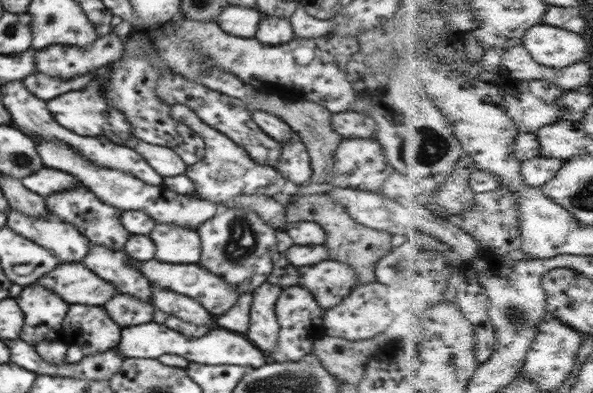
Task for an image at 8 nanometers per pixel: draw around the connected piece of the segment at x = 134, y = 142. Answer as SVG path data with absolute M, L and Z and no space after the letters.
M132 135L126 145L143 155L151 167L162 177L177 176L186 171L187 166L183 159L171 148L149 144Z

